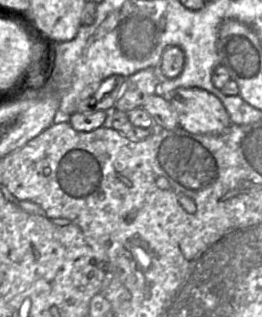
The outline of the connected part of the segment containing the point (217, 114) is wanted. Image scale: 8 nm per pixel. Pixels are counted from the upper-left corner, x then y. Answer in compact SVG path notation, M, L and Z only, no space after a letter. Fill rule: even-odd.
M177 88L163 96L172 106L179 127L193 134L219 134L230 125L221 101L201 88Z

